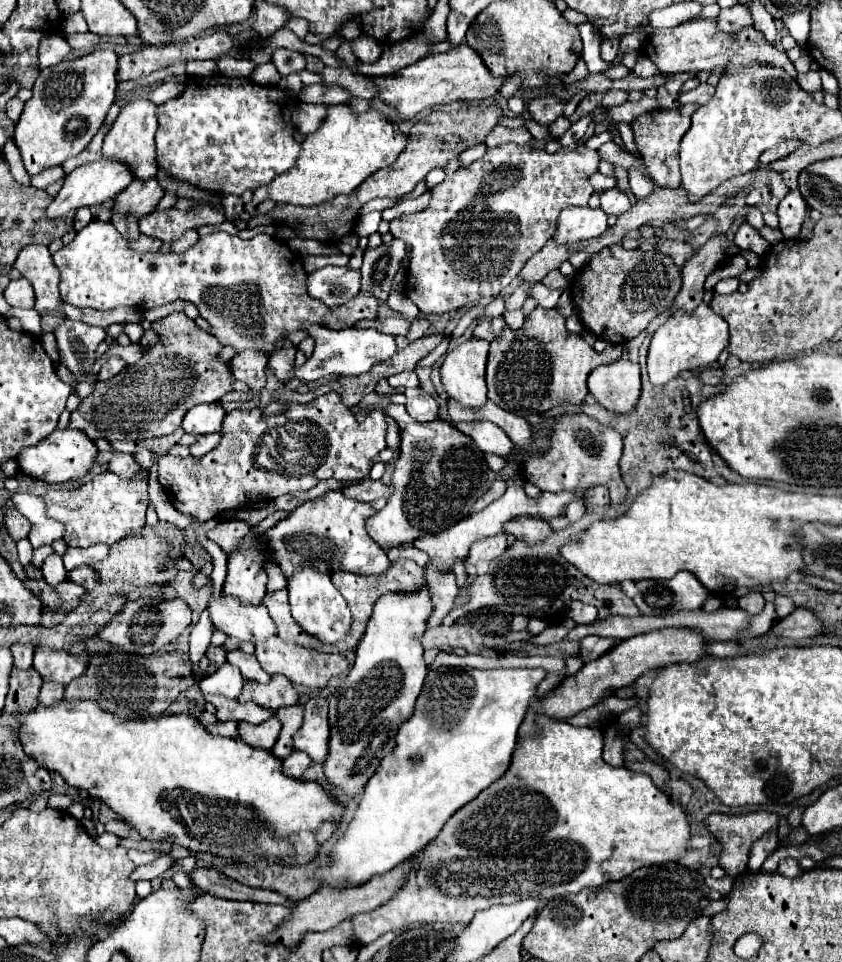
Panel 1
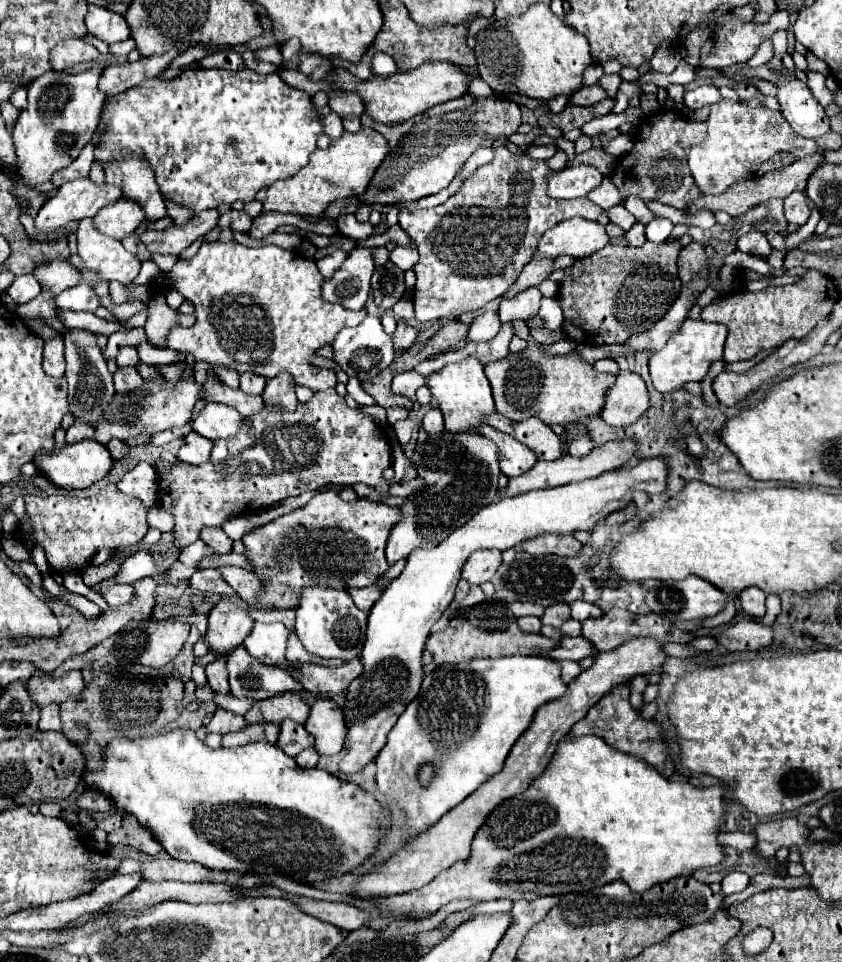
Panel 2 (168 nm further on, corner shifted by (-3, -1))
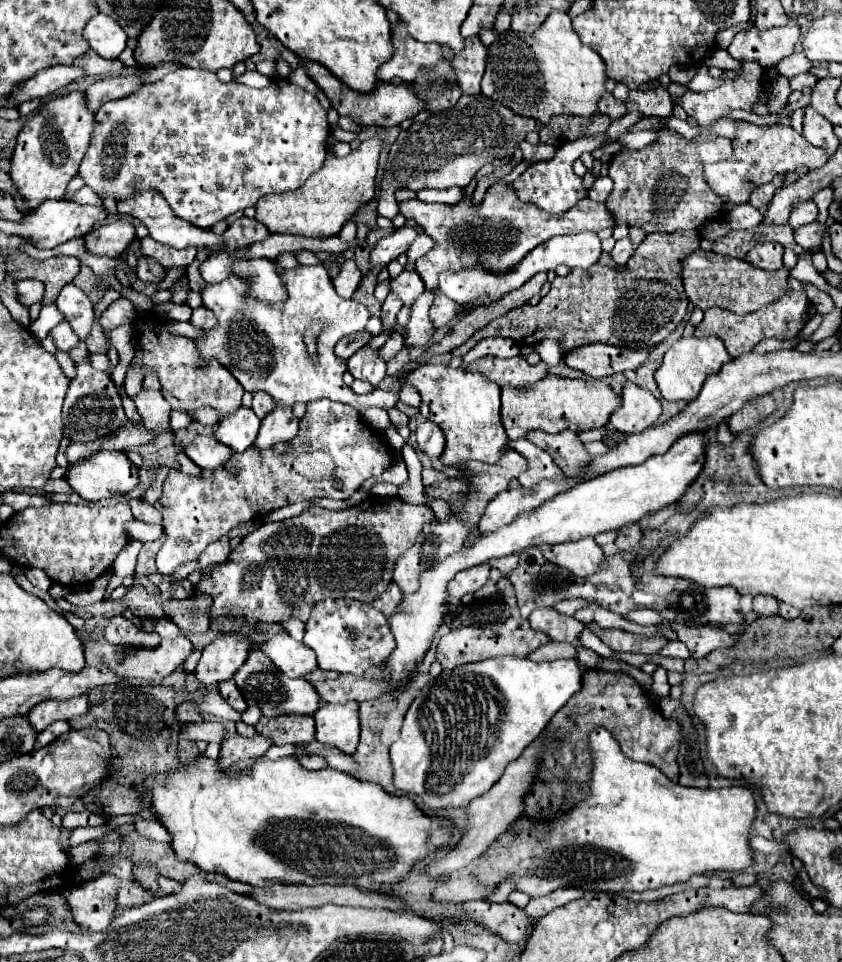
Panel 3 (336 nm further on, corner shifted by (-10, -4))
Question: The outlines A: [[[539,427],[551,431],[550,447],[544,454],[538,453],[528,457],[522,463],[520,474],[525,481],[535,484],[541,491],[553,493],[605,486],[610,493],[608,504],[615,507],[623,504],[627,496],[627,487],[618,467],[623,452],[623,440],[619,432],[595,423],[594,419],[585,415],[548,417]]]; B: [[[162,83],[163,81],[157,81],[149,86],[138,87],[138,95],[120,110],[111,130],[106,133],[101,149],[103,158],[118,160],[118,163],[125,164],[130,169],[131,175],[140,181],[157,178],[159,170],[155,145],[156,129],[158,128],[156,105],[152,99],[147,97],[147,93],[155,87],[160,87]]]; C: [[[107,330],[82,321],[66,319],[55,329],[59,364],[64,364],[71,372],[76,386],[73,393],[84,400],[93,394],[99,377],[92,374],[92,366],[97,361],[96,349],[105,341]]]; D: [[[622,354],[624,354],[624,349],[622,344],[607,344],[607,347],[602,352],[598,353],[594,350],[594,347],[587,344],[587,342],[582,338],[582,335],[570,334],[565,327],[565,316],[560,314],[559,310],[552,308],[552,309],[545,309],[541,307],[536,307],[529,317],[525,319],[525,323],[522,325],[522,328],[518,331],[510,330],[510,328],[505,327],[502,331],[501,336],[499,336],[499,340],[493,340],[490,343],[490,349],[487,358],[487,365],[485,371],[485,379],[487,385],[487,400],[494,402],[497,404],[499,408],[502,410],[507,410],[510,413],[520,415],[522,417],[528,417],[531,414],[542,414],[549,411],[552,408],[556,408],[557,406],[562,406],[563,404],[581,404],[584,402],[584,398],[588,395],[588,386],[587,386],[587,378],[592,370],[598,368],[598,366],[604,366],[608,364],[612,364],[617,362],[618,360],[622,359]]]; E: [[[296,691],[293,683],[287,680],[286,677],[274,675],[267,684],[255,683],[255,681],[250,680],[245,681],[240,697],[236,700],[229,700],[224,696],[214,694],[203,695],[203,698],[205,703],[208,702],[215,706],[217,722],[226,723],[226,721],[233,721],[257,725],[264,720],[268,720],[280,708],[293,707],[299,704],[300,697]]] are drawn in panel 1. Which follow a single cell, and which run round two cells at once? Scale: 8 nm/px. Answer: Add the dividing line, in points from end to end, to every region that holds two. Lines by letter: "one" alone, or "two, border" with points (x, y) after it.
A: one
B: one
C: one
D: one
E: two, border (237, 700), (253, 702), (273, 713)

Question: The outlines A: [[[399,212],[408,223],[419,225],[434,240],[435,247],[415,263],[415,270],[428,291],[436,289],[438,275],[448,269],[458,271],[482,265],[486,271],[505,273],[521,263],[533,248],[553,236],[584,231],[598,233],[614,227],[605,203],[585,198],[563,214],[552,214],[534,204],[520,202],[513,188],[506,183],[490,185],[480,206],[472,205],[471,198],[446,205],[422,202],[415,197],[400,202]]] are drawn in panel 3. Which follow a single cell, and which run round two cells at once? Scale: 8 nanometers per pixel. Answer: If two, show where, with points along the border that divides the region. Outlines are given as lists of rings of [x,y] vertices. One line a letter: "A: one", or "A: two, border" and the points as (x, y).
A: one

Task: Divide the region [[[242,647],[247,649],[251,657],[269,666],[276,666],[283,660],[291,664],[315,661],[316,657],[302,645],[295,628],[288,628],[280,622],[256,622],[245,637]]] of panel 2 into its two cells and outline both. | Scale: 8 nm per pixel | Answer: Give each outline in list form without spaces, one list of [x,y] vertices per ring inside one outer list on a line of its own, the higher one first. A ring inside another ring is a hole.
[[[256,622],[245,637],[242,647],[262,664],[276,666],[286,660],[286,644],[288,644],[288,627],[285,624]]]
[[[288,628],[288,644],[286,644],[286,660],[291,664],[315,661],[316,655],[309,653],[302,645],[295,628]]]

